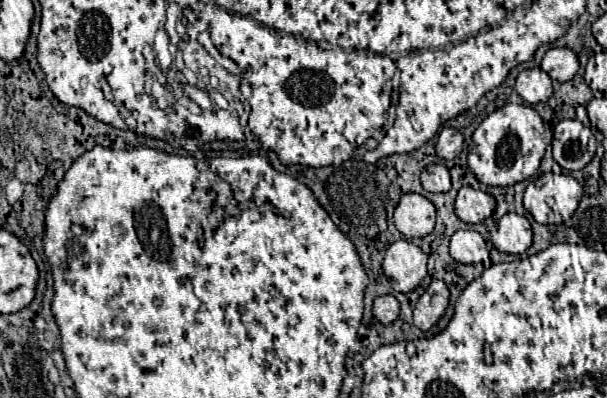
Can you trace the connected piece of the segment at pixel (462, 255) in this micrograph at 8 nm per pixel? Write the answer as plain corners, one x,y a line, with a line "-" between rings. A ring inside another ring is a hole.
459,230
451,236
449,252
461,264
475,264
475,262
483,262
487,258
489,248
479,232

